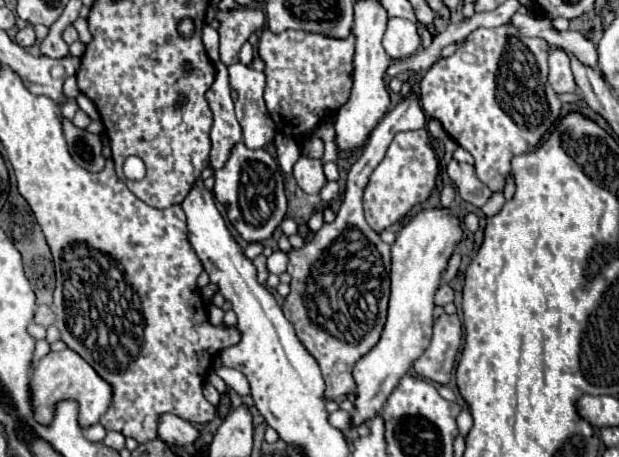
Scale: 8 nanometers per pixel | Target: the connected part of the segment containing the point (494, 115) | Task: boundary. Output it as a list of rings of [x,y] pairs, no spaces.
[[[511,24],[477,28],[453,56],[437,60],[419,82],[419,102],[425,114],[437,118],[443,130],[475,158],[477,178],[493,192],[503,190],[503,176],[511,170],[511,158],[535,150],[543,134],[559,118],[561,100],[547,82],[547,48],[543,38],[527,38]]]

